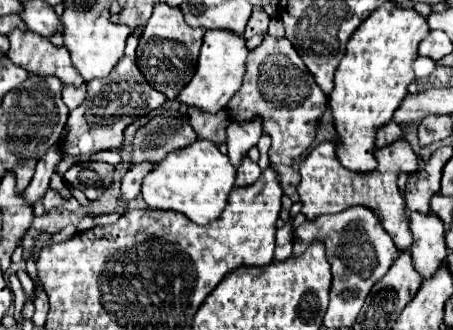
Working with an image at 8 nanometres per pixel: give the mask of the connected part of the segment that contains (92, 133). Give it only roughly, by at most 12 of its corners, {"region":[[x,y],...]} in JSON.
{"region":[[123,60],[69,112],[61,156],[119,150],[135,118],[165,104]]}

